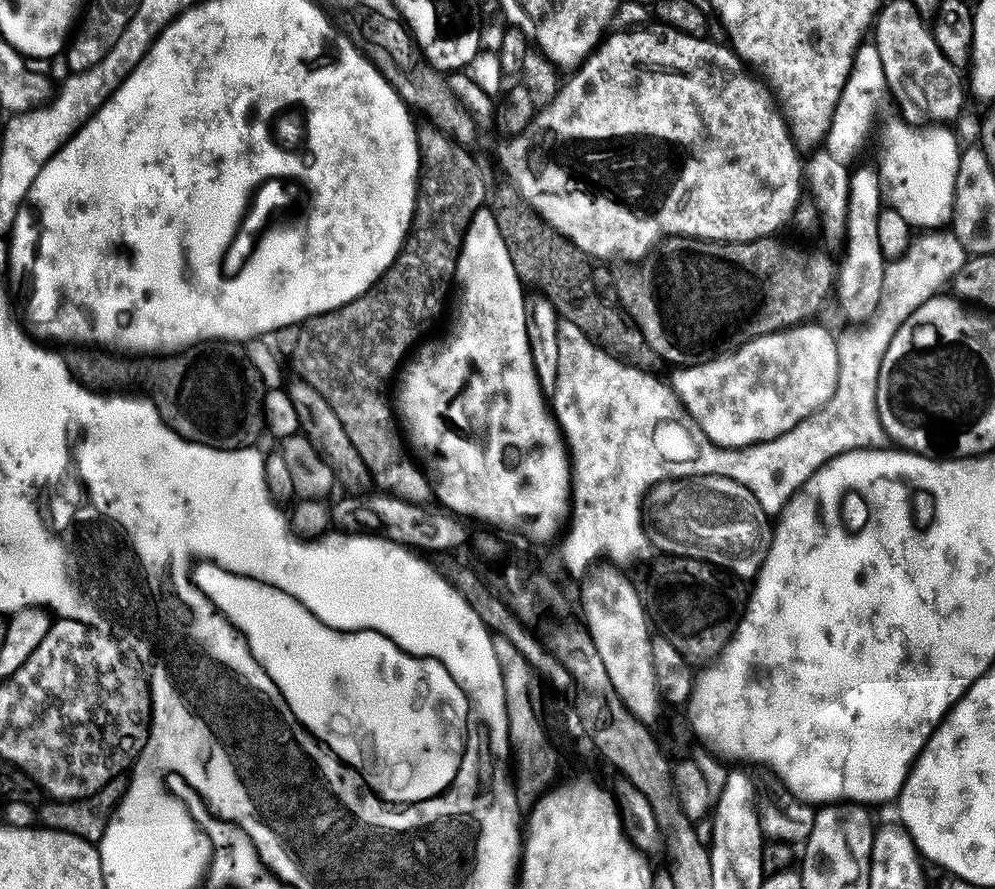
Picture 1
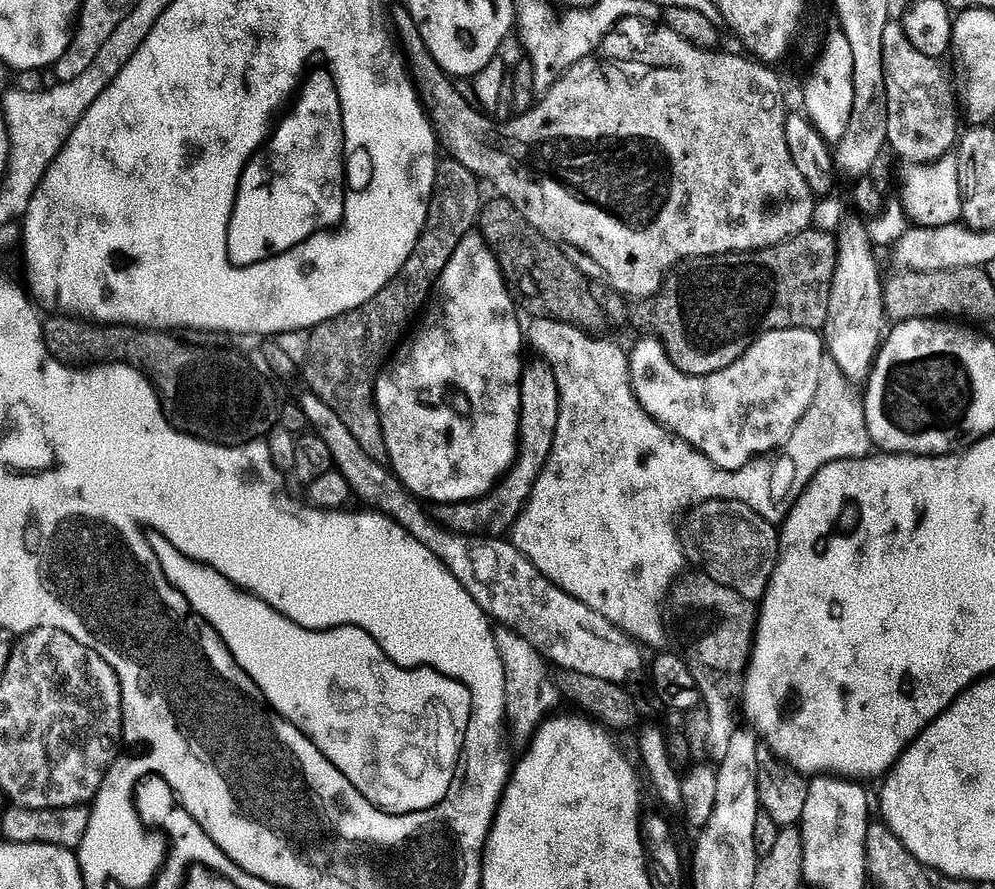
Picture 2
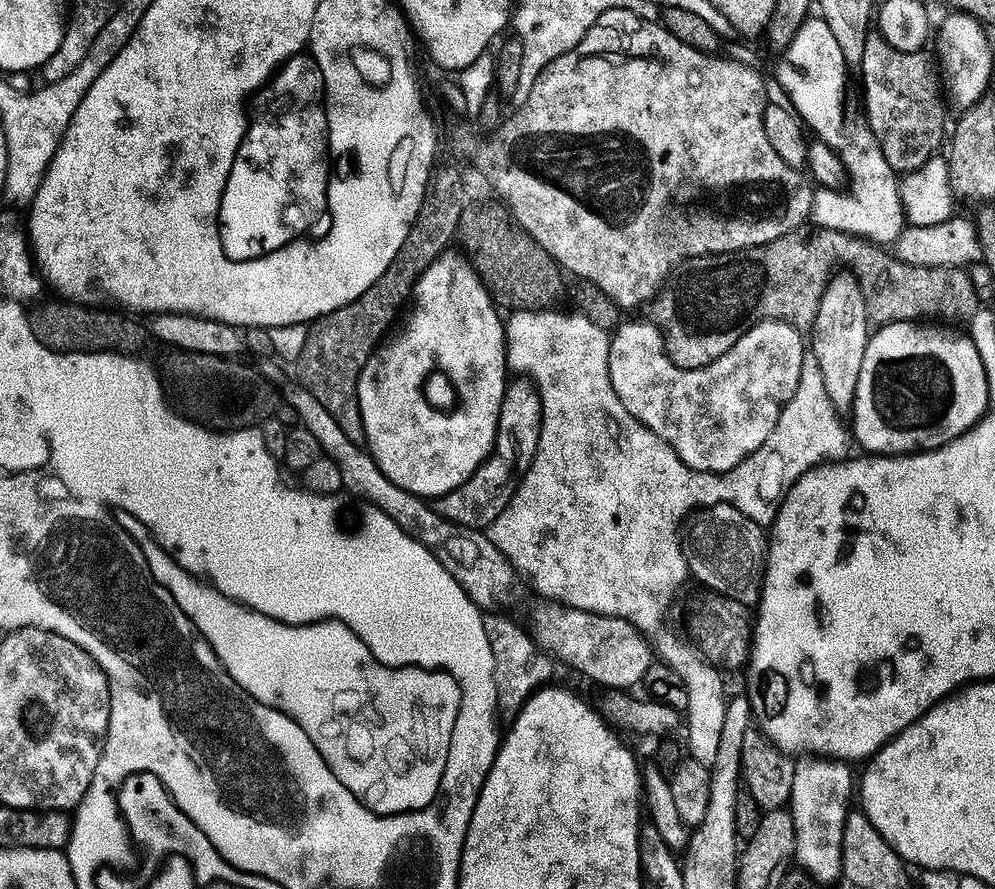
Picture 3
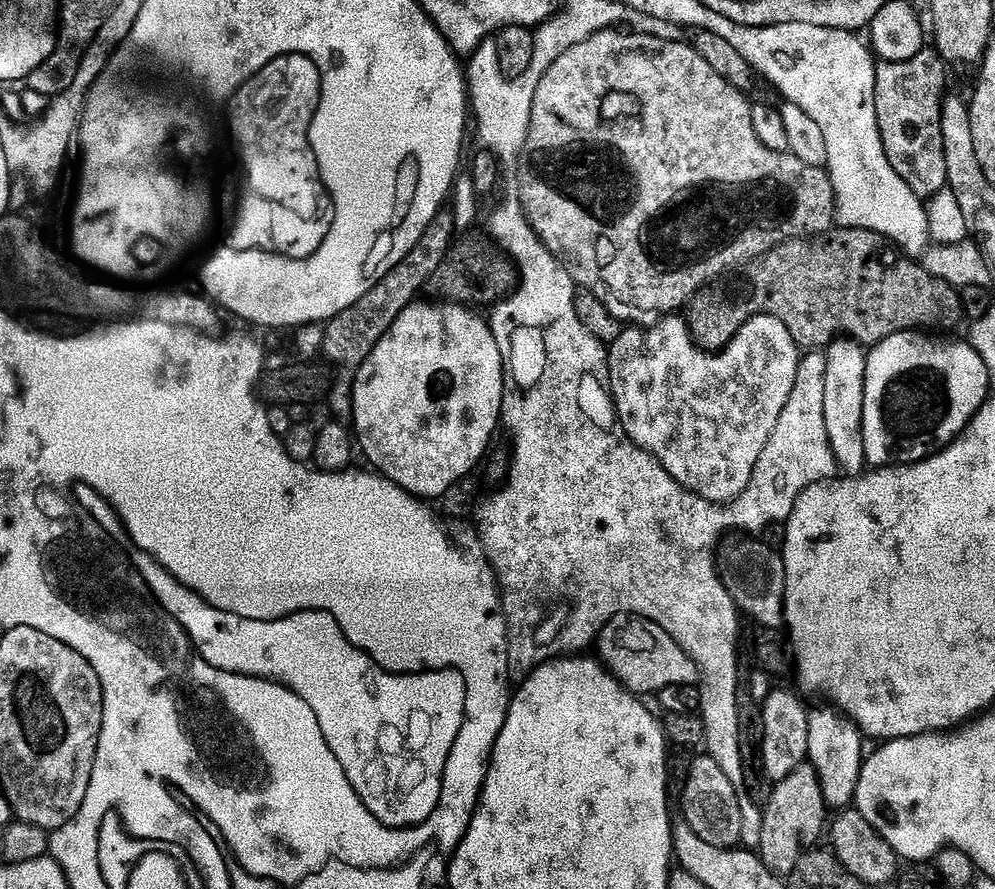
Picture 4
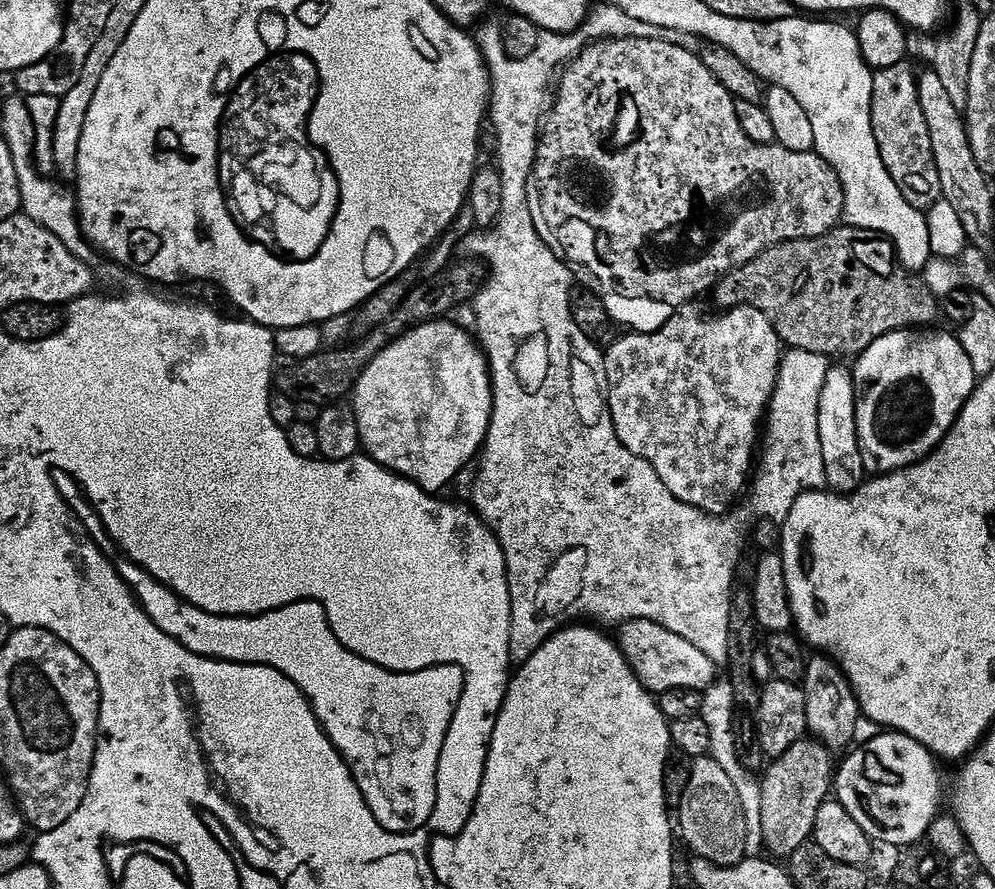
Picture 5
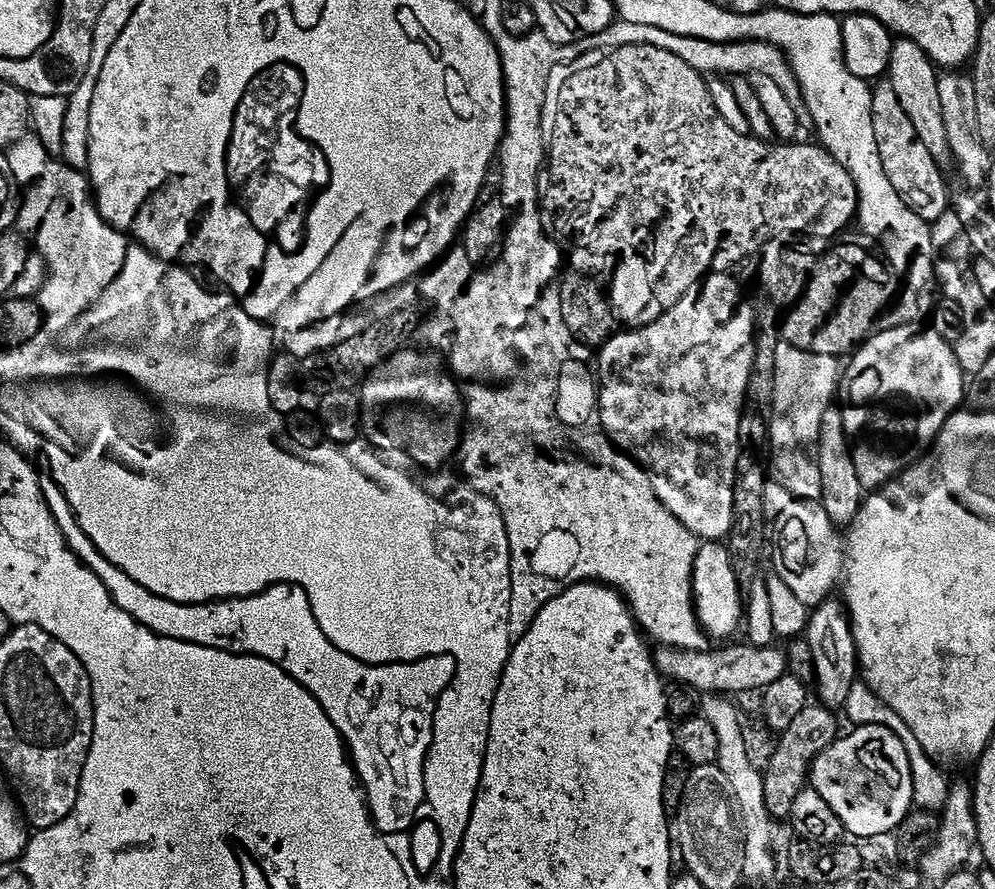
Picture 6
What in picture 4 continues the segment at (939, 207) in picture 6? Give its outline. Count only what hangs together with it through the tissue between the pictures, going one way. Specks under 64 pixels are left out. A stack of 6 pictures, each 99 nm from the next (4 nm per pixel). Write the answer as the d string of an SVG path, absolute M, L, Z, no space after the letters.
M935 50L914 54L914 58L906 62L880 62L876 66L874 106L886 158L890 158L890 166L894 166L906 186L910 186L910 190L914 190L914 194L921 198L931 198L938 194L948 182L942 130L943 104L946 97L944 87L948 84L947 70L949 71L945 60Z

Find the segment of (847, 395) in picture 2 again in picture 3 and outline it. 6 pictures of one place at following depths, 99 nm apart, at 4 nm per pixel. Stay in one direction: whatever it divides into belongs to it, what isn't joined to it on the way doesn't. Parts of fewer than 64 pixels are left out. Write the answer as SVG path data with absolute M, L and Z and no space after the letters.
M805 359L800 390L784 407L780 422L764 447L764 456L768 456L768 468L776 468L776 456L780 456L780 460L788 460L788 468L796 468L796 476L801 480L813 468L843 461L849 455L850 432L849 429L848 432L844 429L840 418L841 413L827 393L818 360Z

